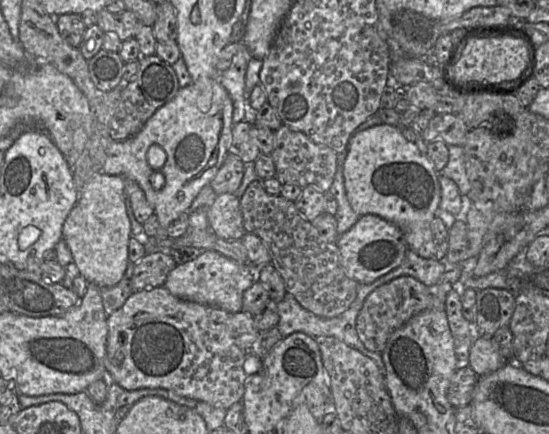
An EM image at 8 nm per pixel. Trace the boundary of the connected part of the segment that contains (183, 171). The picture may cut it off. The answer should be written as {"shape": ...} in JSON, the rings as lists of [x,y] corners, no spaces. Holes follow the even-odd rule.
{"shape":[[[219,73],[218,79],[199,79],[195,82],[191,82],[190,84],[188,84],[185,87],[181,87],[172,100],[170,100],[169,102],[167,102],[166,104],[164,104],[163,106],[159,107],[156,110],[156,112],[146,121],[144,126],[140,129],[140,131],[135,136],[127,138],[123,141],[111,141],[111,143],[109,144],[109,146],[107,148],[107,158],[103,165],[102,171],[109,175],[119,175],[121,177],[126,177],[126,178],[136,181],[138,183],[138,185],[140,186],[140,188],[143,190],[147,201],[154,208],[154,214],[156,214],[156,216],[158,218],[159,229],[155,236],[148,237],[148,242],[144,246],[146,254],[161,252],[161,253],[168,255],[170,253],[170,249],[173,245],[174,238],[171,238],[167,235],[168,225],[171,223],[172,220],[174,220],[176,217],[178,217],[181,213],[183,213],[183,212],[188,213],[188,209],[189,209],[191,203],[193,202],[193,200],[195,199],[195,197],[197,196],[197,194],[199,193],[201,188],[203,186],[205,186],[206,184],[209,184],[211,182],[211,180],[215,177],[215,175],[217,174],[217,171],[221,167],[226,155],[228,153],[229,143],[231,142],[231,130],[232,130],[232,126],[233,126],[232,114],[233,114],[233,102],[232,102],[229,94],[227,93],[227,91],[224,89],[224,87],[220,83],[220,73]],[[153,144],[157,144],[157,145],[161,146],[164,149],[164,151],[166,152],[165,164],[160,169],[160,172],[164,176],[165,182],[164,182],[163,187],[160,189],[157,189],[157,190],[154,189],[150,184],[150,175],[154,172],[154,170],[148,165],[147,158],[146,158],[147,150]]]}

